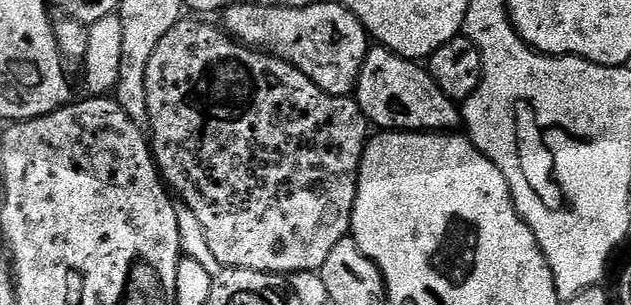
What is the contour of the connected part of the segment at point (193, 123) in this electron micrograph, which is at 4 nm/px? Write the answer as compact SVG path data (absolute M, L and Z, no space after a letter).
M188 18L183 19L160 40L151 61L148 62L147 118L154 163L157 164L163 181L172 189L173 195L186 204L188 210L196 214L200 226L204 226L204 238L208 238L208 247L212 254L216 254L216 262L220 262L223 269L243 268L271 274L318 272L324 262L328 262L328 254L332 254L338 243L351 235L350 223L358 193L358 171L362 168L362 156L366 153L368 143L366 115L357 99L329 96L296 66L284 62L278 56L255 52L245 44L239 44L221 27L218 28L213 28L210 24L197 24Z

